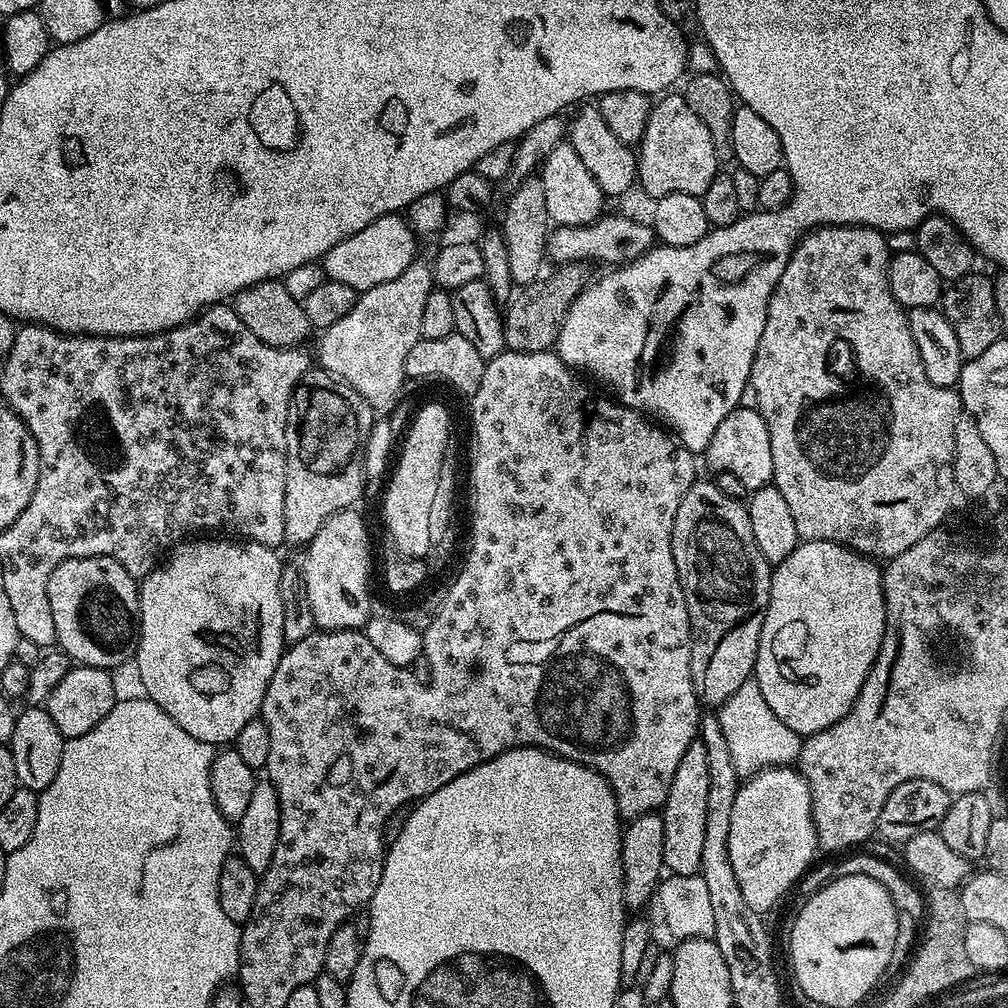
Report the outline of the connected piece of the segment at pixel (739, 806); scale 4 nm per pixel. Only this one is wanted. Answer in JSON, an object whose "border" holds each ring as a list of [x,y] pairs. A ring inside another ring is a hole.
{"border":[[[795,767],[768,768],[765,772],[757,772],[756,775],[747,777],[741,783],[738,794],[734,798],[734,811],[730,813],[730,838],[728,839],[728,853],[730,854],[730,866],[734,866],[734,878],[738,878],[738,886],[742,886],[742,898],[756,912],[767,913],[767,908],[772,908],[788,891],[797,887],[798,881],[813,867],[818,845],[816,843],[816,827],[812,821],[812,799],[810,798],[810,786],[804,780],[804,776]]]}

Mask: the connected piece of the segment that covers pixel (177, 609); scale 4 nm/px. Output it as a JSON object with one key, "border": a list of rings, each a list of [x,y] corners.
{"border":[[[188,538],[175,545],[167,559],[157,563],[152,573],[139,581],[140,641],[136,647],[134,665],[136,664],[136,672],[140,675],[140,684],[144,687],[143,695],[153,700],[166,714],[170,714],[170,718],[174,718],[174,722],[178,722],[178,726],[182,726],[182,730],[186,730],[186,734],[190,734],[190,738],[198,742],[206,742],[213,746],[231,745],[236,739],[238,730],[242,730],[246,722],[259,717],[262,698],[266,698],[266,686],[270,686],[270,678],[286,647],[282,634],[280,554],[275,548],[245,542],[240,538]]]}

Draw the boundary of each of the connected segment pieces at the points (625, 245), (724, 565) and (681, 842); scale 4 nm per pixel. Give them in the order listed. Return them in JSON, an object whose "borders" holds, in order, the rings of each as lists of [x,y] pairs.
{"borders":[[[[601,215],[599,220],[586,226],[573,228],[553,227],[548,234],[546,256],[553,265],[570,263],[573,260],[596,262],[601,260],[604,266],[623,266],[631,260],[638,259],[642,253],[648,251],[654,244],[654,232],[647,223],[631,220],[628,216]]],[[[697,479],[686,490],[674,518],[672,549],[694,637],[694,690],[701,705],[719,706],[742,682],[753,679],[762,622],[770,602],[773,565],[762,558],[762,550],[754,542],[747,507],[718,490],[711,479]]],[[[699,742],[690,746],[678,762],[674,782],[670,782],[670,794],[666,798],[664,818],[664,867],[673,876],[697,875],[702,862],[702,838],[706,834],[706,793],[710,778],[706,767],[706,746]]]]}

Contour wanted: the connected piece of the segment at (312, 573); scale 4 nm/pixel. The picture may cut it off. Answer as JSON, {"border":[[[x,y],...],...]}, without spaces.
{"border":[[[356,510],[335,512],[314,534],[312,541],[307,544],[308,552],[302,559],[306,598],[310,598],[310,610],[314,610],[314,622],[317,629],[326,632],[338,630],[360,630],[372,619],[372,592],[368,589],[368,575],[372,572],[372,548],[368,545],[368,528]]]}

